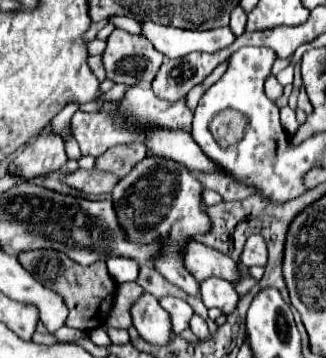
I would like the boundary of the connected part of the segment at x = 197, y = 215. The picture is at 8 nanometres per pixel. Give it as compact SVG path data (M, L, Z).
M149 155L113 187L111 199L127 241L159 243L159 253L151 259L153 267L189 295L199 295L199 283L185 267L183 253L189 241L211 231L211 219L203 207L203 185L193 171L173 159Z

